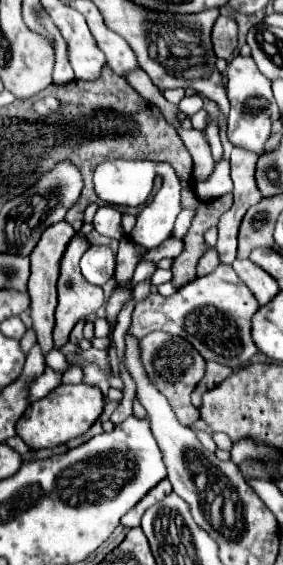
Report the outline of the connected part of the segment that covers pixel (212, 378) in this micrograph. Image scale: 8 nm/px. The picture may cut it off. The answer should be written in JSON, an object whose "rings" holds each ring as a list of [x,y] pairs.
{"rings":[[[206,361],[206,375],[202,377],[202,381],[198,383],[198,387],[196,387],[194,393],[192,393],[192,403],[194,403],[194,407],[200,405],[200,397],[202,397],[204,391],[214,389],[216,385],[220,385],[230,373],[232,373],[230,367],[218,365],[218,363],[214,363],[214,361]]]}

